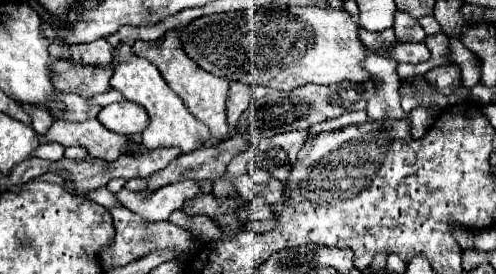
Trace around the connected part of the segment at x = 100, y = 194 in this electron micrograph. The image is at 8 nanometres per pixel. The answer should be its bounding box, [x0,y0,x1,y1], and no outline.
[86,187,118,209]

